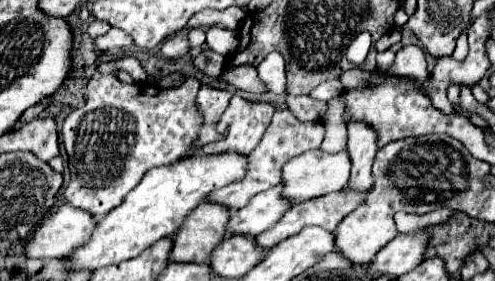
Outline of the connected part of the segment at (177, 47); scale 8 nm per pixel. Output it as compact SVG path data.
M183 29L181 33L173 35L171 39L167 39L163 45L161 45L161 53L169 59L179 59L183 57L185 53L189 51L189 43L187 43L187 29Z

